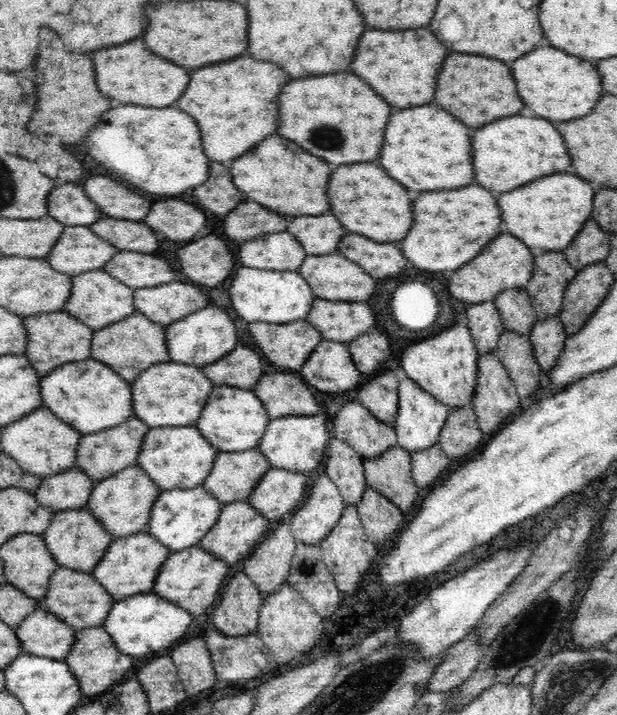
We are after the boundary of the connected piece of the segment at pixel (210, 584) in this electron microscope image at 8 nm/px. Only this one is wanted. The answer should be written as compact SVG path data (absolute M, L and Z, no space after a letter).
M198 545L184 550L171 551L164 566L158 570L158 578L151 592L176 603L193 615L204 614L220 598L220 590L230 574L230 567L228 563L214 557L212 553L208 553Z

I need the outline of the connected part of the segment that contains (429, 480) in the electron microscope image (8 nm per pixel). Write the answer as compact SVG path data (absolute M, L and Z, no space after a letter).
M437 443L427 450L411 454L412 476L419 488L431 488L450 468L451 459Z

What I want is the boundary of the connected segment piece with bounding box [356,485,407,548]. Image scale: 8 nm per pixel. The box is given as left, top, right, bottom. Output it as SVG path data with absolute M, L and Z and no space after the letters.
M369 485L357 506L366 535L378 548L394 544L394 539L407 526L404 513L389 498Z

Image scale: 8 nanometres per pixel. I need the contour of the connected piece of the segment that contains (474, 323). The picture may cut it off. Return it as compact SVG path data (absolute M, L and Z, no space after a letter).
M493 301L472 304L472 308L468 308L468 326L479 354L495 353L505 326Z

